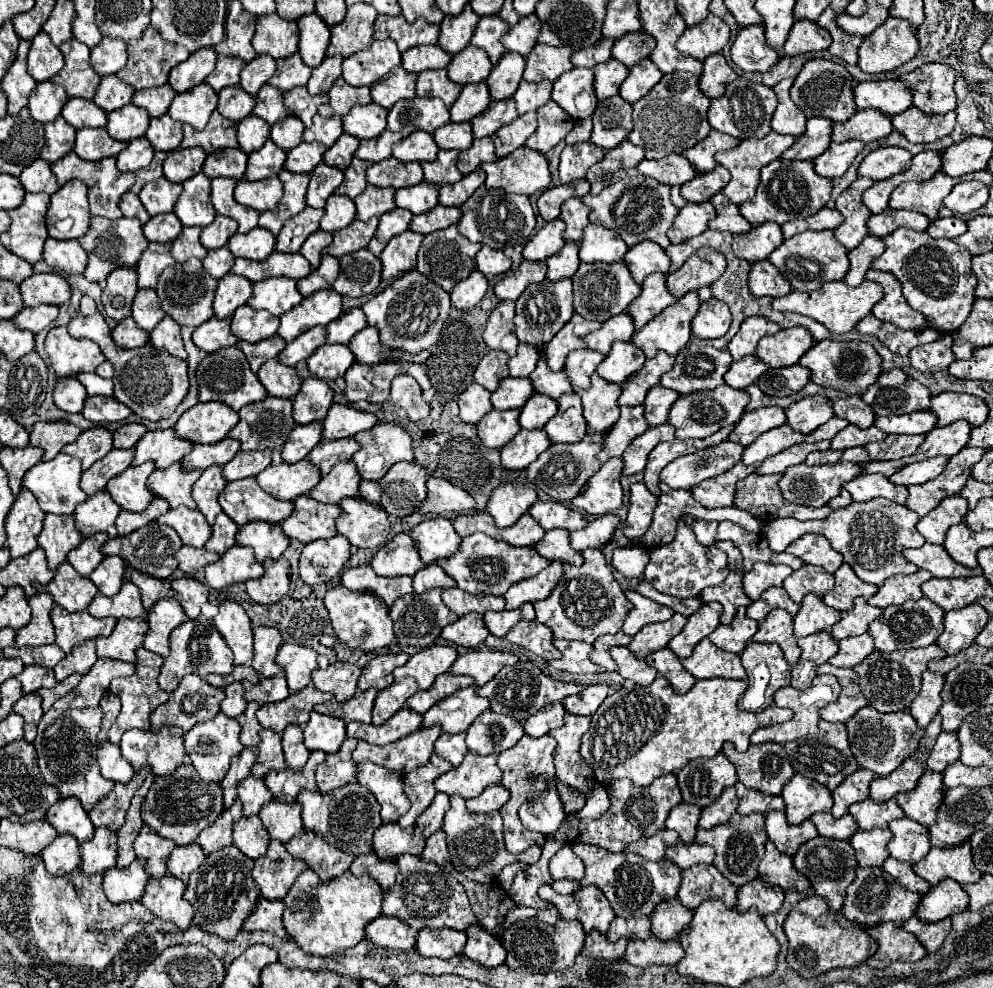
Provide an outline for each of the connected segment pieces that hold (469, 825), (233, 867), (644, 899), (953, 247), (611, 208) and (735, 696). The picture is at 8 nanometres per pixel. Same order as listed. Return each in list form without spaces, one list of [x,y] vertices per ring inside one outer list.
[[[451,796],[451,808],[445,814],[443,830],[447,834],[447,846],[451,854],[451,864],[457,872],[461,872],[465,878],[473,882],[493,882],[501,870],[513,862],[525,862],[525,864],[535,864],[541,856],[541,848],[533,846],[525,850],[523,854],[509,854],[503,844],[503,822],[499,812],[489,812],[489,814],[473,814],[465,806],[465,798],[461,796]]]
[[[233,846],[207,854],[205,862],[189,878],[185,890],[185,900],[195,908],[193,924],[197,928],[221,936],[223,940],[235,940],[245,918],[253,912],[259,902],[259,888],[251,878],[251,868],[253,860],[249,860]]]
[[[571,844],[571,848],[585,864],[585,878],[579,884],[581,886],[595,884],[597,888],[601,888],[615,914],[621,918],[647,918],[661,900],[677,896],[681,884],[681,868],[677,868],[669,860],[649,862],[633,852],[613,854],[605,848],[591,844]]]
[[[897,228],[883,238],[885,252],[873,260],[873,270],[891,272],[903,286],[903,294],[911,308],[921,312],[939,332],[957,330],[971,312],[975,300],[977,278],[971,270],[971,254],[953,240],[935,240],[927,232],[913,228]]]
[[[631,168],[625,172],[623,180],[605,188],[599,196],[587,194],[581,200],[591,208],[589,212],[591,224],[599,224],[617,232],[625,240],[627,246],[635,246],[637,242],[651,240],[659,244],[661,248],[667,248],[669,246],[667,230],[671,228],[675,216],[679,214],[677,206],[673,206],[669,198],[669,192],[671,192],[669,186],[655,182],[653,178],[641,176],[635,168]]]
[[[663,676],[651,686],[625,682],[591,714],[591,726],[581,740],[579,752],[599,782],[629,778],[637,786],[649,786],[657,776],[681,770],[695,758],[717,756],[723,742],[733,742],[739,752],[745,752],[749,736],[757,728],[787,722],[793,712],[777,706],[761,712],[739,710],[737,702],[743,692],[745,682],[721,678],[697,680],[687,694],[675,694]]]

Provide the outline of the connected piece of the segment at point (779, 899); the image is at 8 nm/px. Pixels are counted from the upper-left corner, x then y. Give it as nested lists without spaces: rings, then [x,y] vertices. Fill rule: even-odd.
[[[755,878],[739,888],[737,892],[737,910],[745,912],[755,908],[761,916],[775,912],[783,904],[783,890],[775,884],[767,884],[761,878]]]

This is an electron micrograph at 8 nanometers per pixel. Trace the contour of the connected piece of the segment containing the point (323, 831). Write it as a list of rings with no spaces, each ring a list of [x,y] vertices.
[[[353,782],[327,794],[301,790],[297,796],[297,802],[303,806],[305,830],[321,834],[323,840],[327,840],[335,848],[341,848],[343,852],[349,852],[355,856],[371,852],[371,836],[375,828],[381,824],[381,820],[379,820],[379,804],[365,786],[361,786],[359,782]]]

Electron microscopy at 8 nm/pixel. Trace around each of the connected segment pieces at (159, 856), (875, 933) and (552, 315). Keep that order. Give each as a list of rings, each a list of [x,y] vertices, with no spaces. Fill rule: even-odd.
[[[143,826],[139,836],[135,838],[133,848],[135,848],[137,858],[145,860],[145,872],[151,878],[161,878],[167,874],[167,856],[175,848],[173,840],[161,838],[153,834],[147,826]]]
[[[883,922],[883,924],[871,926],[867,934],[875,938],[879,944],[877,952],[867,960],[871,968],[887,968],[895,960],[917,962],[927,954],[925,948],[919,944],[919,940],[913,934],[905,932],[903,928],[895,924]]]
[[[565,278],[565,280],[559,280],[559,282],[545,280],[545,282],[539,282],[539,284],[529,284],[515,304],[517,304],[515,306],[515,328],[517,328],[515,334],[517,334],[519,342],[525,342],[529,346],[541,348],[573,316],[573,288],[571,288],[571,280]]]

